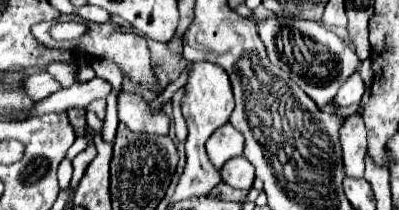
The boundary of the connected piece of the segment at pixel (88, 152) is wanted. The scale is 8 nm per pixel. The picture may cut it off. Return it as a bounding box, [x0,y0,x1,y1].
[70,134,96,188]

